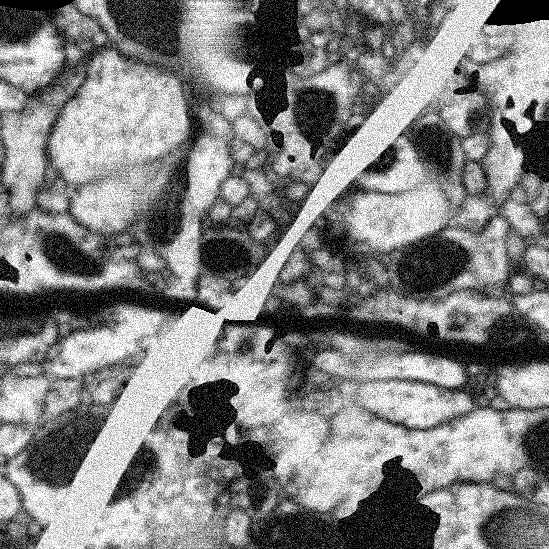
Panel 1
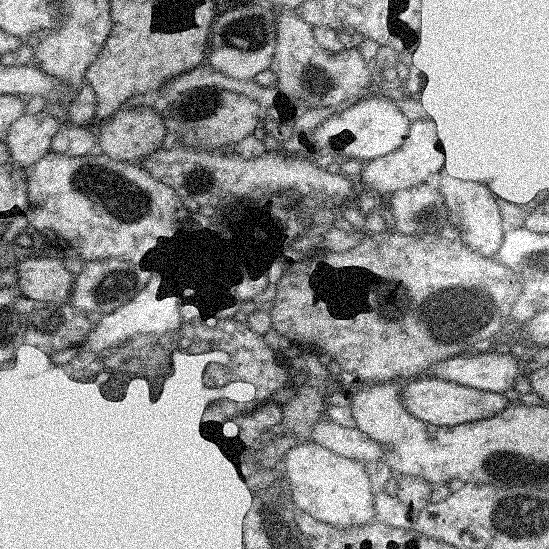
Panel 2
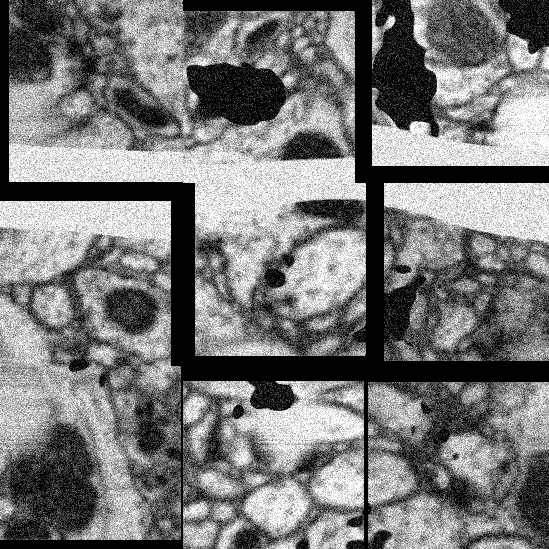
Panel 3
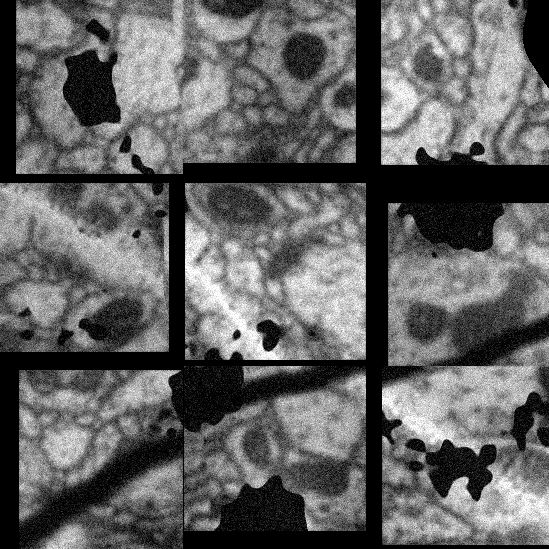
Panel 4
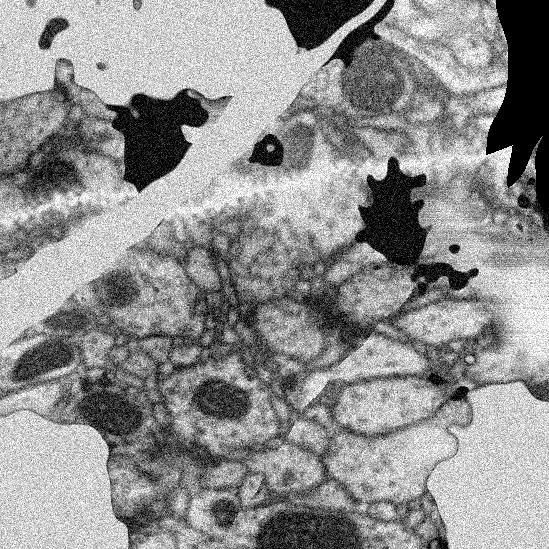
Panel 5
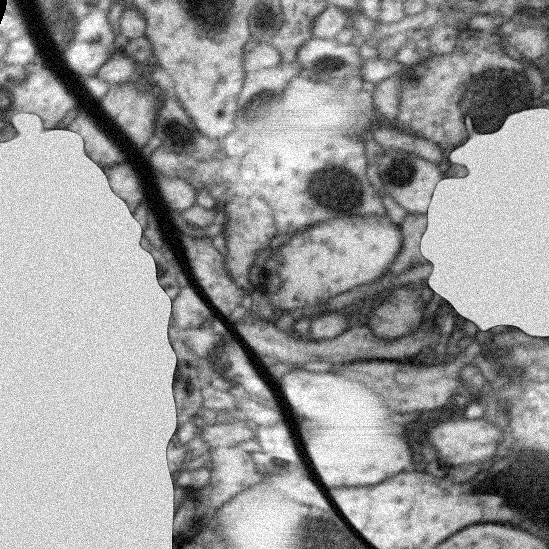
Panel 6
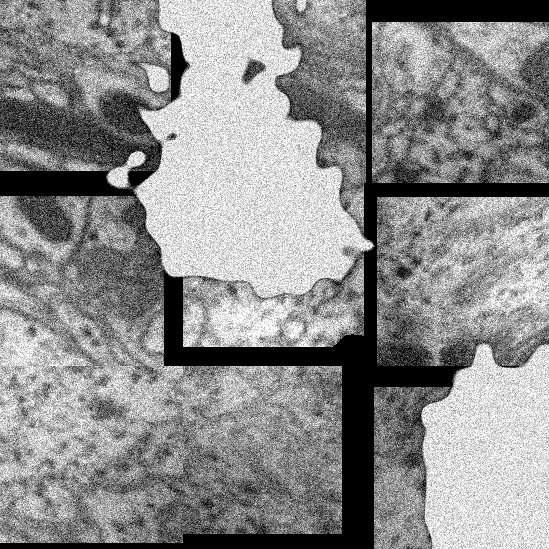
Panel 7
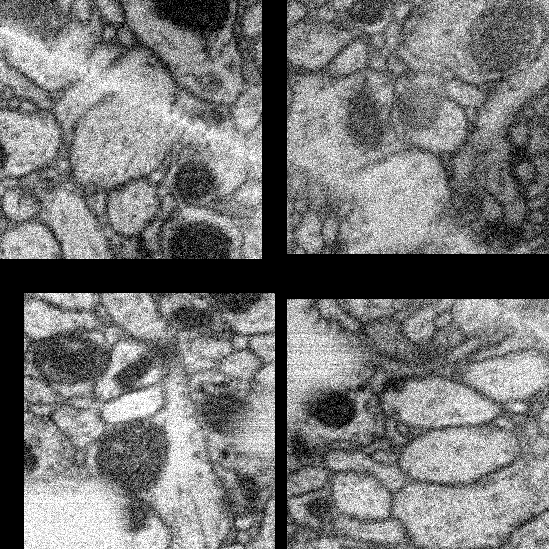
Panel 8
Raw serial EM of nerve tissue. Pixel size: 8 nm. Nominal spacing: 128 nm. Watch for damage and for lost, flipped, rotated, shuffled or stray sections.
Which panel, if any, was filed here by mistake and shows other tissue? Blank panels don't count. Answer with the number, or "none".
7

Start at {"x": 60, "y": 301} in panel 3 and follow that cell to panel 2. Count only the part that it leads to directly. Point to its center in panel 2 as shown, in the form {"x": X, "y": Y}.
{"x": 137, "y": 132}

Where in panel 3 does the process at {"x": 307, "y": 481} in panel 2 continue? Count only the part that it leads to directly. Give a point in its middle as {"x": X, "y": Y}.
{"x": 282, "y": 507}

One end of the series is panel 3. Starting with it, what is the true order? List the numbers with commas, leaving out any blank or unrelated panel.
3, 6, 8, 5, 1, 4, 2

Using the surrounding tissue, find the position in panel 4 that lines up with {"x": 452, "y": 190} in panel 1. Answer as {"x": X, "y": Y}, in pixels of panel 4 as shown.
{"x": 449, "y": 115}

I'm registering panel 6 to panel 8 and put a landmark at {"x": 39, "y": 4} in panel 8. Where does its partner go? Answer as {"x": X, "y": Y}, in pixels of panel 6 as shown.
{"x": 48, "y": 9}

